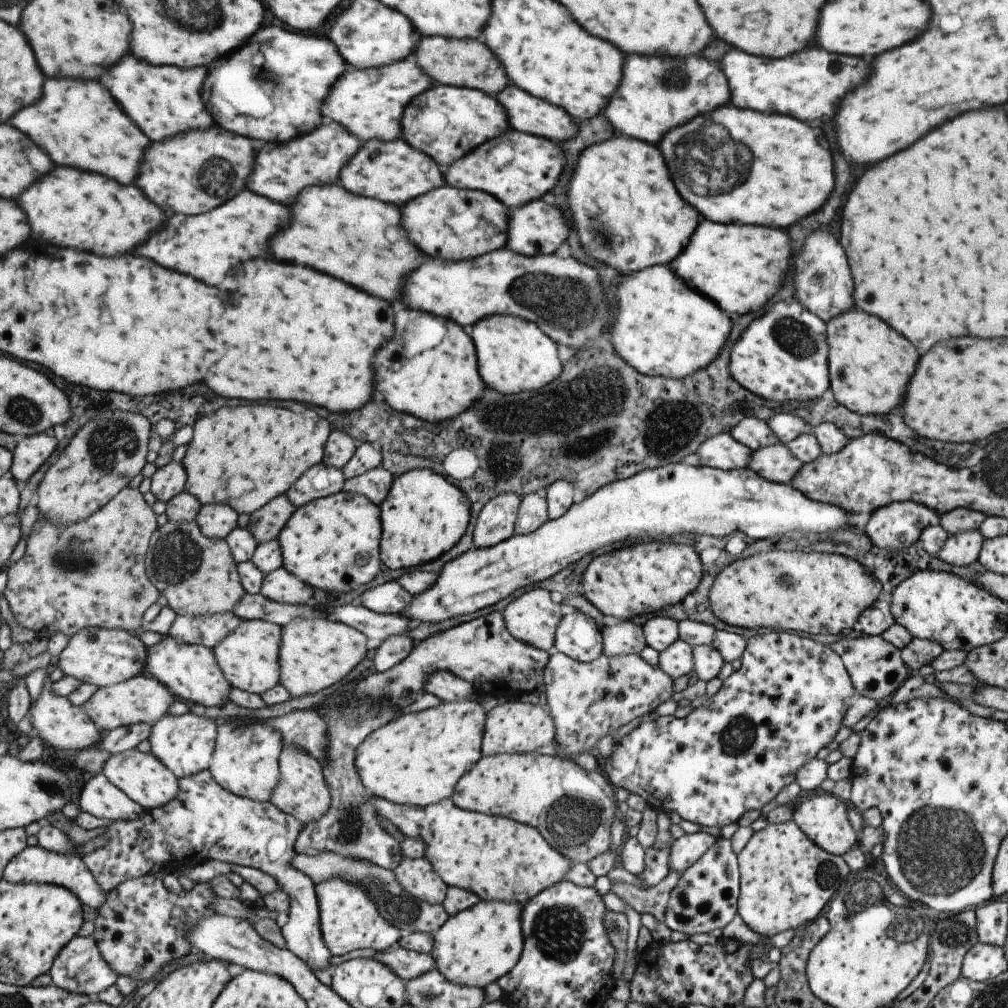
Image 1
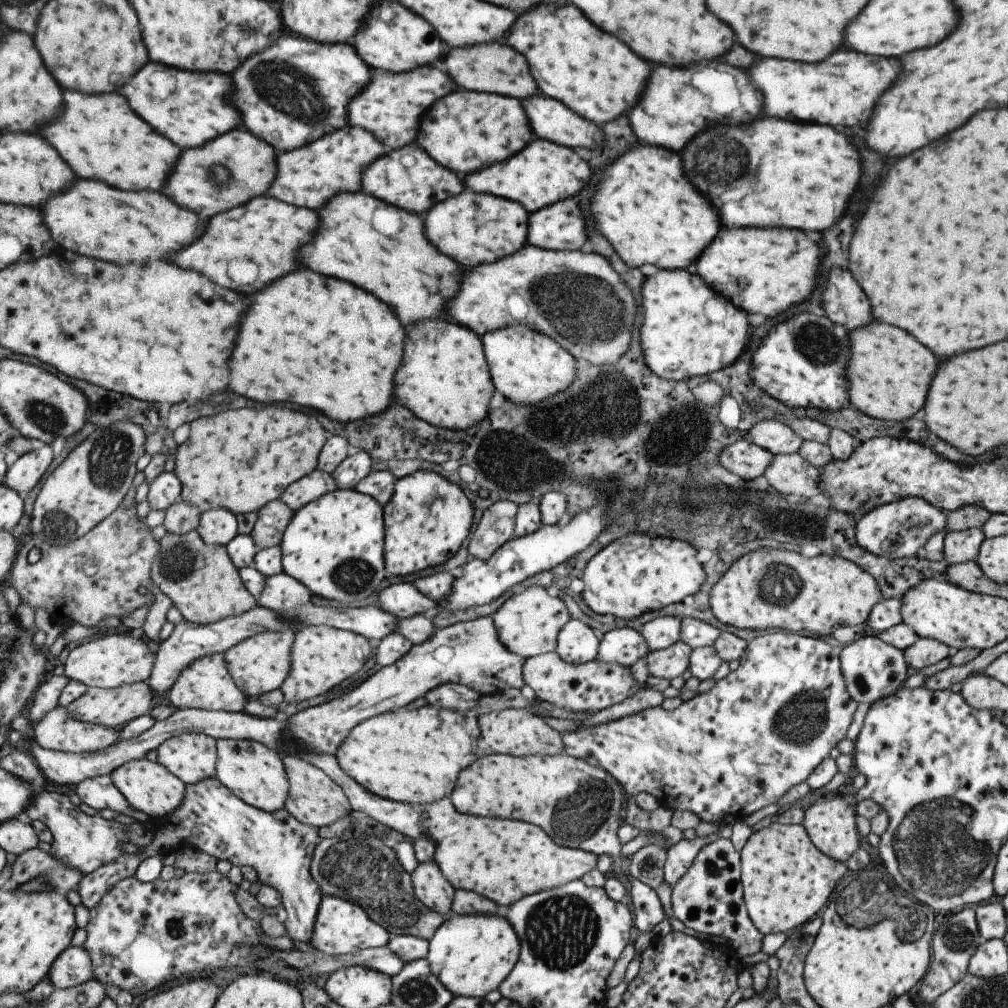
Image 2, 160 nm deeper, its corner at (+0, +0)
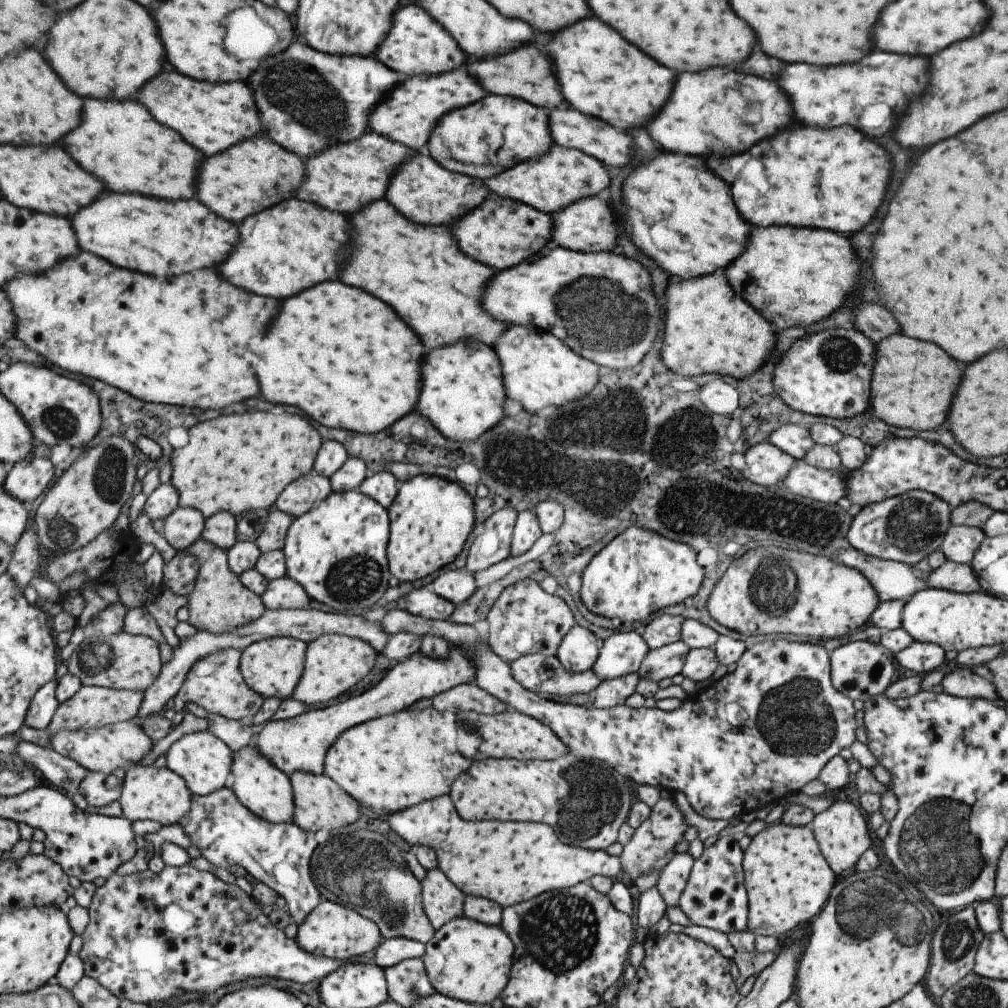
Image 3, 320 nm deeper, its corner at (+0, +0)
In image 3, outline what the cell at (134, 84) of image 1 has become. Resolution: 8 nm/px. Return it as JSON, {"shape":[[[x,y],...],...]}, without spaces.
{"shape":[[[163,72],[147,90],[143,90],[143,98],[139,98],[163,126],[171,126],[179,130],[179,136],[195,146],[205,157],[223,152],[239,141],[261,136],[263,122],[259,116],[252,90],[243,82],[227,82],[227,84],[207,84],[195,82],[191,78],[183,78],[177,72]]]}

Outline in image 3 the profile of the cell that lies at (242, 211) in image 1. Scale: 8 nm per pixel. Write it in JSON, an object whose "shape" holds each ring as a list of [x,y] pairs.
{"shape":[[[299,200],[274,204],[245,218],[239,226],[239,234],[239,244],[215,270],[239,288],[277,300],[299,294],[317,282],[337,280],[337,266],[349,256],[351,242],[351,226],[343,214]]]}

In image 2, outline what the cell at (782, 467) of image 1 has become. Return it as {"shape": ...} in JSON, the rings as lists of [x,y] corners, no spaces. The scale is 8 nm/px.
{"shape":[[[795,452],[774,455],[762,478],[778,493],[809,500],[822,493],[820,473]]]}

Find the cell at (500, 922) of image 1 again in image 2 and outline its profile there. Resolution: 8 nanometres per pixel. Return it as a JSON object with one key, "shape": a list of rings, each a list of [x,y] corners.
{"shape":[[[450,914],[428,940],[426,964],[453,997],[479,997],[495,990],[517,962],[519,941],[511,925],[497,915]]]}

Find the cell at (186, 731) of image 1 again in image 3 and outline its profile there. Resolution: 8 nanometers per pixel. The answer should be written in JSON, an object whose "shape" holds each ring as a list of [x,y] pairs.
{"shape":[[[207,731],[186,734],[166,751],[165,767],[179,775],[192,795],[205,796],[228,783],[233,753],[222,740]]]}

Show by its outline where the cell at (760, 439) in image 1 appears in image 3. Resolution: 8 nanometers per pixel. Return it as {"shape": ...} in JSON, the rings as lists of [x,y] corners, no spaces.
{"shape":[[[795,423],[781,425],[769,432],[768,440],[773,446],[792,456],[795,460],[803,459],[807,451],[815,444],[809,431]]]}

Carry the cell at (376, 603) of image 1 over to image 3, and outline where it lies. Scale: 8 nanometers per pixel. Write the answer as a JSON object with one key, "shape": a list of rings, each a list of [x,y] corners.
{"shape":[[[427,587],[412,590],[403,598],[407,601],[405,610],[424,619],[448,619],[455,607],[452,602],[439,598]]]}

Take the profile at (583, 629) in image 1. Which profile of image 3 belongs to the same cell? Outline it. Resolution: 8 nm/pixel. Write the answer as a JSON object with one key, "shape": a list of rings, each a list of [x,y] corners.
{"shape":[[[575,624],[563,635],[554,656],[566,671],[582,673],[597,660],[599,643],[589,630]]]}

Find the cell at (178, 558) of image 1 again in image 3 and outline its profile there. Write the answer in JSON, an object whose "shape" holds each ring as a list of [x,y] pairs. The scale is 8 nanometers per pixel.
{"shape":[[[199,538],[184,549],[198,560],[198,577],[188,596],[186,606],[189,612],[187,622],[197,631],[214,635],[230,633],[236,627],[249,624],[264,612],[260,596],[253,594],[241,584],[238,576],[229,570],[226,551]]]}

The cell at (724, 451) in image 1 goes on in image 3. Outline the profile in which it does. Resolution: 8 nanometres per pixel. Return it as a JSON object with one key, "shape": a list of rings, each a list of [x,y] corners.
{"shape":[[[769,442],[757,443],[745,450],[743,476],[755,484],[775,487],[792,469],[794,458]]]}

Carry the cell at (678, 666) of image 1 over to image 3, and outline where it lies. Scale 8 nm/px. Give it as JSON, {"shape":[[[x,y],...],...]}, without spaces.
{"shape":[[[681,640],[658,649],[648,649],[636,673],[640,679],[654,683],[663,678],[671,678],[680,672],[689,651],[688,646]]]}

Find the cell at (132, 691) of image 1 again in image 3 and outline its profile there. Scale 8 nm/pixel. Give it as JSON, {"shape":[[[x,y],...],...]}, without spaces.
{"shape":[[[83,685],[70,700],[61,703],[53,721],[50,722],[49,731],[54,735],[63,729],[76,731],[79,729],[98,729],[107,724],[131,721],[138,714],[142,702],[141,691],[128,691],[125,689],[110,689]]]}

